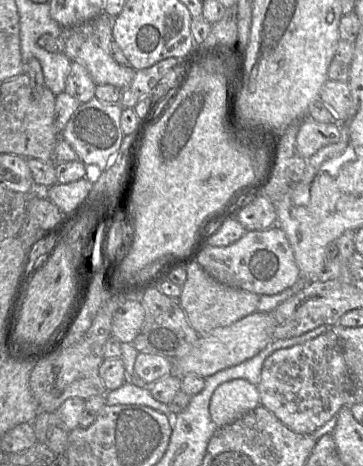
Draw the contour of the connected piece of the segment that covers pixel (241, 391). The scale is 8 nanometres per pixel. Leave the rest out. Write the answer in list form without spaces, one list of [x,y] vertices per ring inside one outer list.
[[[245,379],[220,384],[210,400],[210,415],[218,428],[231,424],[260,405],[258,387]]]

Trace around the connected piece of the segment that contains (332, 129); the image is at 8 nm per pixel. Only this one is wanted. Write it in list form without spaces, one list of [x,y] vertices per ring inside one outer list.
[[[310,117],[302,120],[296,137],[296,150],[304,159],[309,159],[324,146],[340,140],[338,123],[320,123]]]

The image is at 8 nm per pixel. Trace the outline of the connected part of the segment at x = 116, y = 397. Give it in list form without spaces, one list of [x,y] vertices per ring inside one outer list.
[[[125,382],[118,389],[107,391],[105,398],[107,405],[145,405],[158,410],[168,416],[174,428],[177,414],[170,411],[167,404],[156,400],[148,388],[140,388],[131,382]]]

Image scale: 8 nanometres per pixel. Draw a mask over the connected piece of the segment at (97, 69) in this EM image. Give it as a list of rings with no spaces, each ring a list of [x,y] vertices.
[[[105,12],[82,24],[64,28],[58,37],[45,34],[37,43],[51,53],[64,53],[72,62],[83,65],[96,85],[111,84],[121,90],[128,87],[135,77],[136,70],[132,66],[122,66],[112,57],[110,43],[113,39],[113,20]]]

